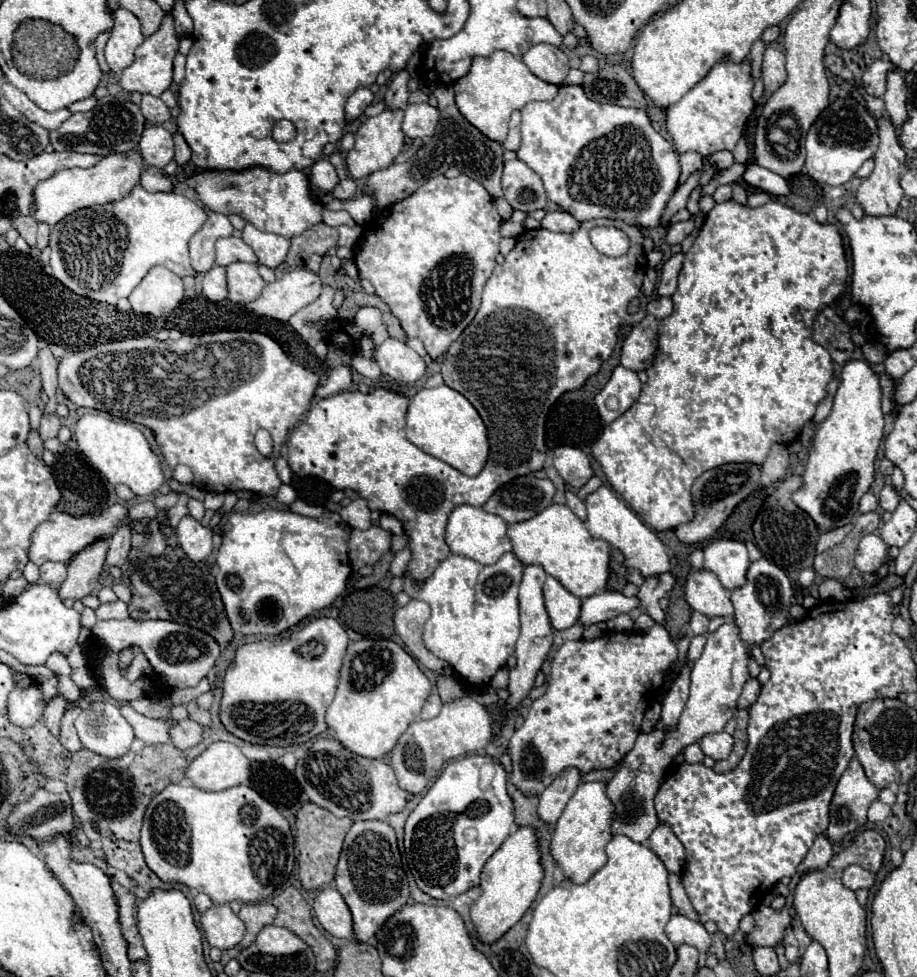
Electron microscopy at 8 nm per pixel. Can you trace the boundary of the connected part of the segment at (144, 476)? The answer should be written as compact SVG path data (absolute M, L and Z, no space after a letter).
M84 414L76 424L76 440L80 454L112 484L126 484L138 496L148 496L164 484L160 458L154 454L146 436L136 428L136 424L116 422L102 414Z

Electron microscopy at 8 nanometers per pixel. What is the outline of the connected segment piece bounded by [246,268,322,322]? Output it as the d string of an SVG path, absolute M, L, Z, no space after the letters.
M298 268L286 272L276 282L266 284L260 298L248 304L246 308L260 316L286 322L292 314L314 302L320 296L320 292L322 292L322 282L318 274L308 268Z

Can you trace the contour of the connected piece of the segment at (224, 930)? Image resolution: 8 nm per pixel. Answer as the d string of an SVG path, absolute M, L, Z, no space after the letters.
M214 904L202 914L200 924L208 938L208 944L220 950L230 950L238 946L246 932L246 924L238 918L238 914L232 912L228 904Z

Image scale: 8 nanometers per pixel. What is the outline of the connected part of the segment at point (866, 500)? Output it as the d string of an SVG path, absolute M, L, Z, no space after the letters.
M866 492L860 502L858 502L858 514L866 514L866 512L876 512L878 510L878 500L872 492Z

